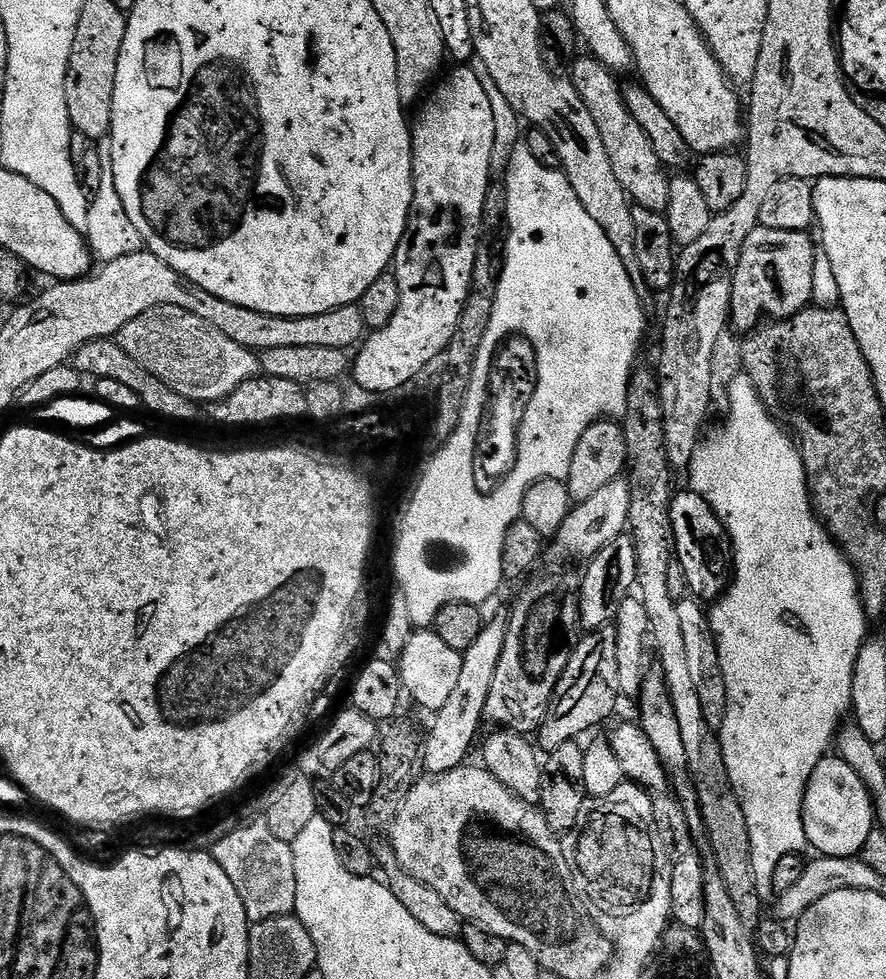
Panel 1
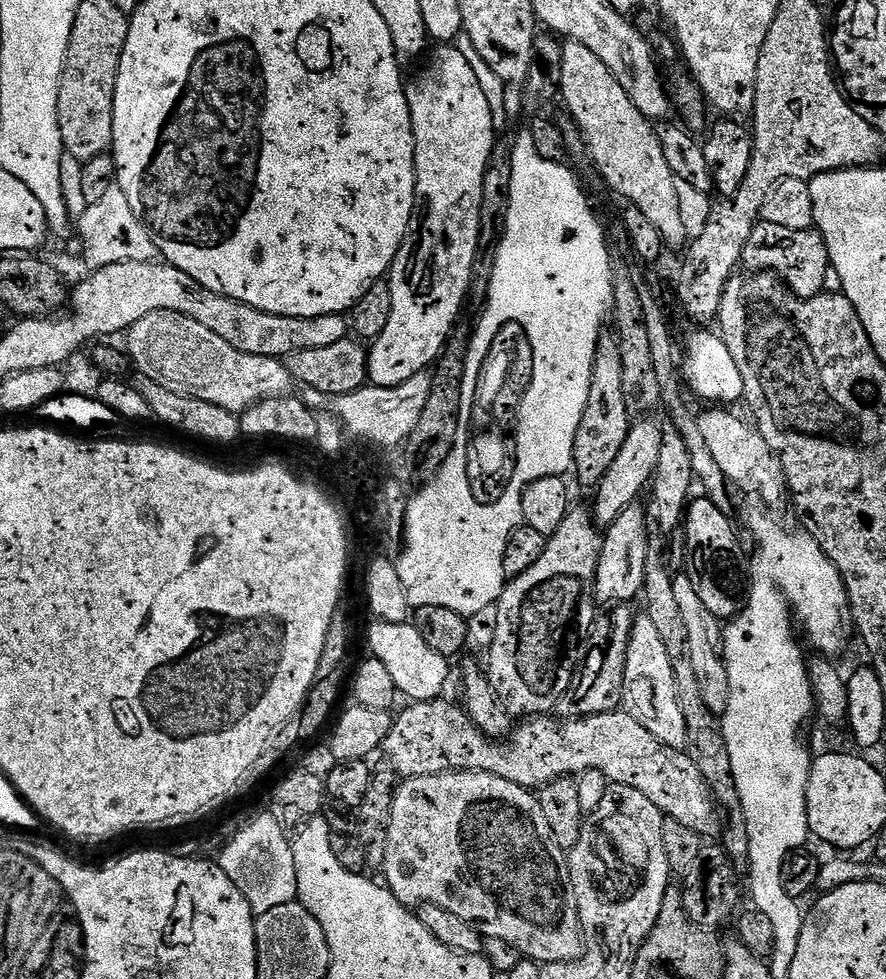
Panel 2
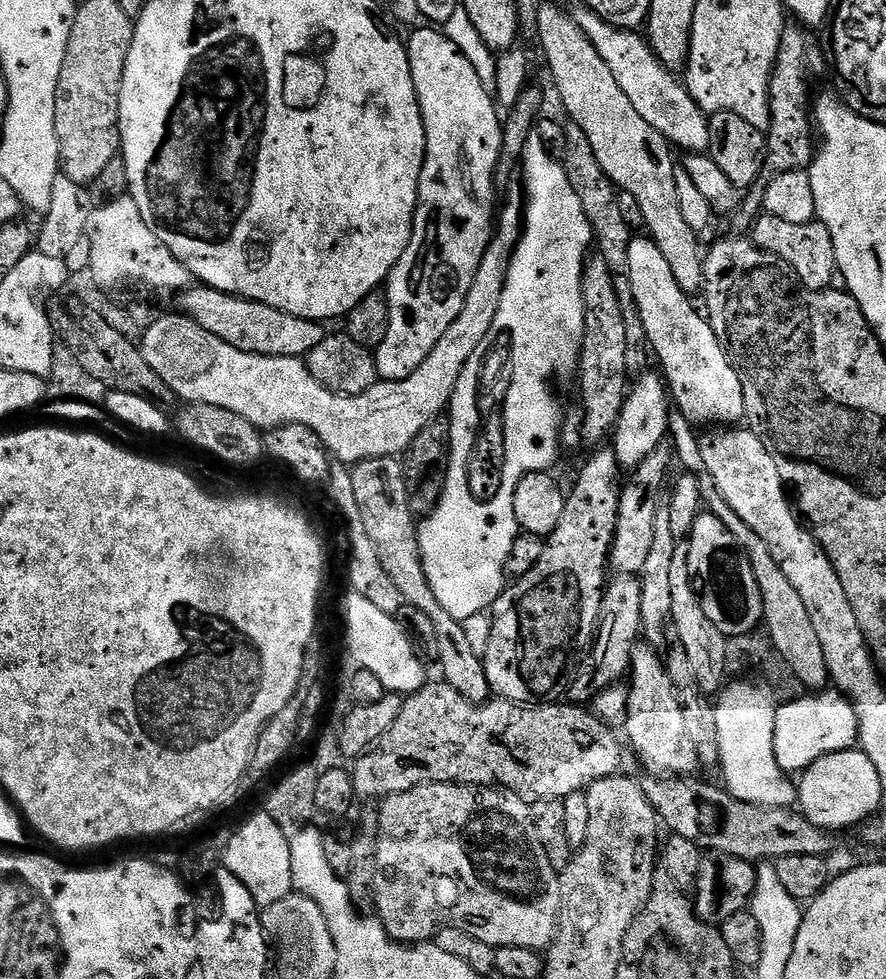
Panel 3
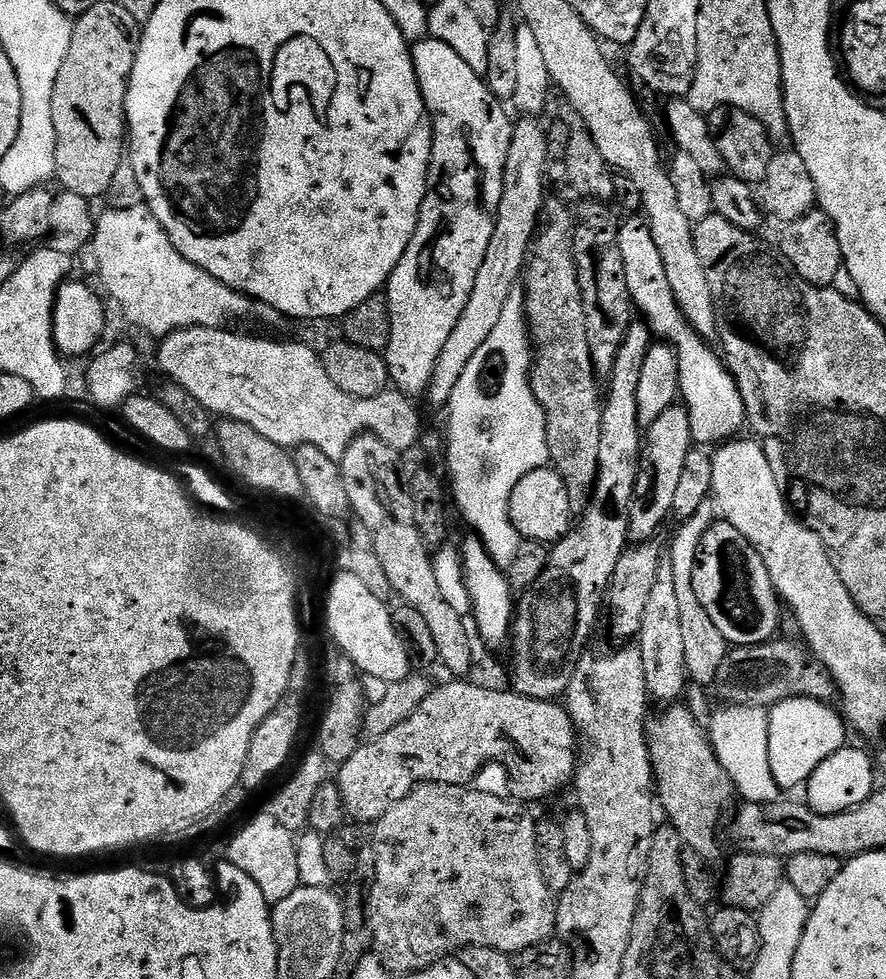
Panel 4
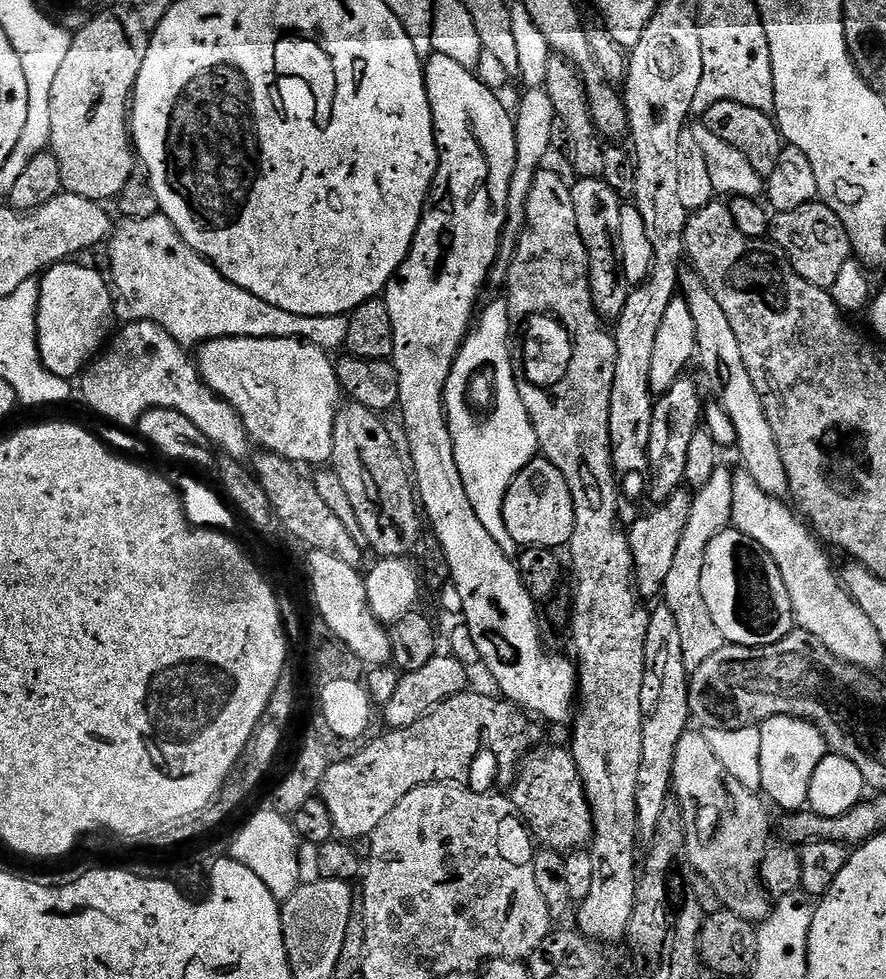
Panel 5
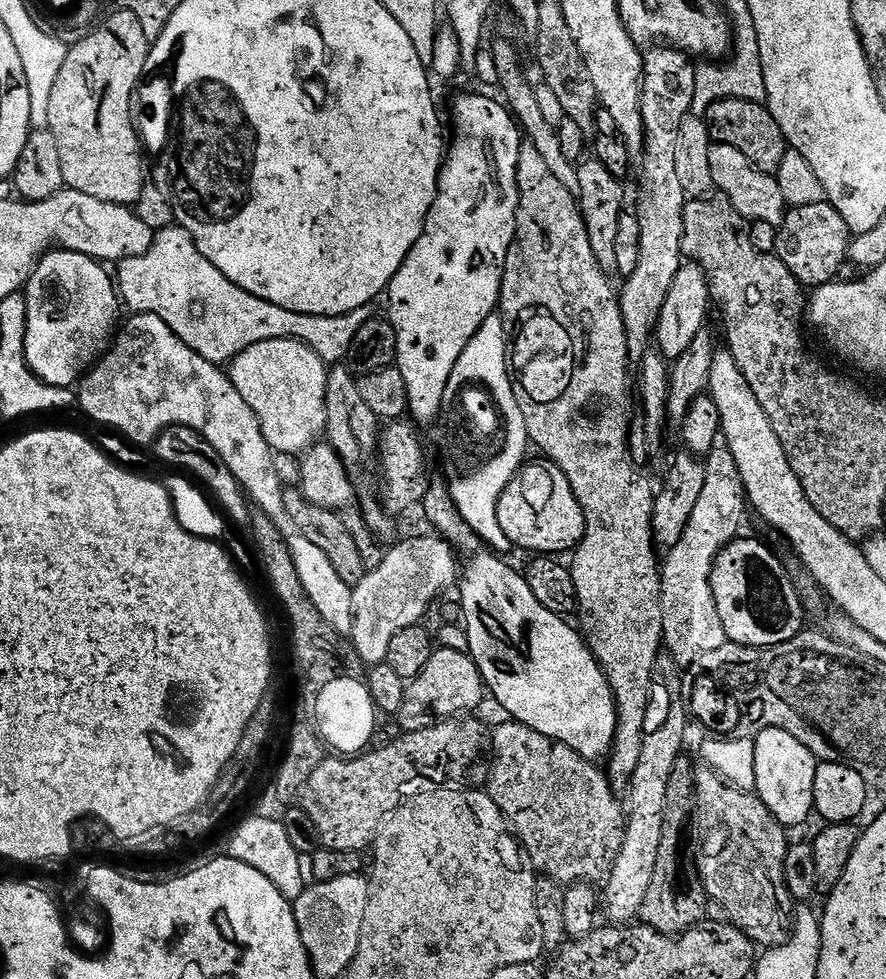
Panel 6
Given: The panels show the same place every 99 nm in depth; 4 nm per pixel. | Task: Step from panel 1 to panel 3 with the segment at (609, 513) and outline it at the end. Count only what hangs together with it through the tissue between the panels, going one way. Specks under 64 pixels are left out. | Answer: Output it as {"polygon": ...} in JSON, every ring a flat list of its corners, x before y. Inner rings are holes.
{"polygon":[[649,370,639,377,640,380,631,385,630,391,624,397,624,405,622,406,622,414,618,418,614,429,614,451,621,469,635,470,641,464,646,462,646,458,650,458,650,454,654,454,656,448,661,447,669,439,668,434,668,415,674,410,674,405,670,399,668,391,668,382,664,379,659,371]]}

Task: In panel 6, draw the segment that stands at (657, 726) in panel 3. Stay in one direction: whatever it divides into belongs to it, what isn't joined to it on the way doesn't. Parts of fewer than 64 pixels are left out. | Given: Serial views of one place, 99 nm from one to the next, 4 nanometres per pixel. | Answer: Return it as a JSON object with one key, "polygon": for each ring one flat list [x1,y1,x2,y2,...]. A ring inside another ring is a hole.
{"polygon":[[700,766,696,768,696,803,692,810,692,823,690,825,690,836,696,839,696,856,694,852,694,867,697,872,700,873,700,880,704,884,705,890,707,890,709,897,713,900,717,900,726,906,726,911,729,914,731,923,736,927,743,930,749,938,752,939,753,945,761,946,765,949,777,948,779,944,785,944,788,941,788,933,792,931,792,922,794,919,794,901,792,899,792,891,788,889,788,883,786,882,786,874,784,873,784,862,786,860,786,854,790,847,790,839,786,833,785,825,779,824,776,821,776,816,765,806,760,800,759,796,752,792,743,792,740,788,734,788,723,776,712,771,707,766]]}

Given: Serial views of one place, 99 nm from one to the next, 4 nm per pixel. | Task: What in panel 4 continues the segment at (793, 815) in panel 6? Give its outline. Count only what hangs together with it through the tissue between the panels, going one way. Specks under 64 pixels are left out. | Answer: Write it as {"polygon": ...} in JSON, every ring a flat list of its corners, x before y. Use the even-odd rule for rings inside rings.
{"polygon":[[786,698,773,704,768,712,768,753,770,754,770,770,774,774,774,782,782,790,807,785,814,770,830,754,845,747,844,728,846,721,839,711,832,709,831,703,810,698]]}

